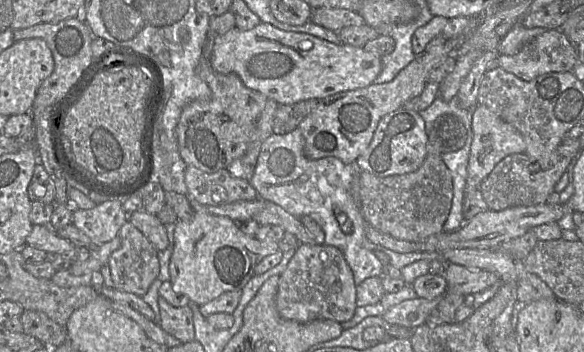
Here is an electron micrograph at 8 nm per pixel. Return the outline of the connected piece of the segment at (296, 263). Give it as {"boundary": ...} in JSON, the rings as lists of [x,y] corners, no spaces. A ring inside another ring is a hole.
{"boundary":[[[300,244],[280,275],[276,309],[282,318],[300,323],[316,319],[343,323],[354,316],[356,297],[353,272],[340,249],[329,245]]]}

